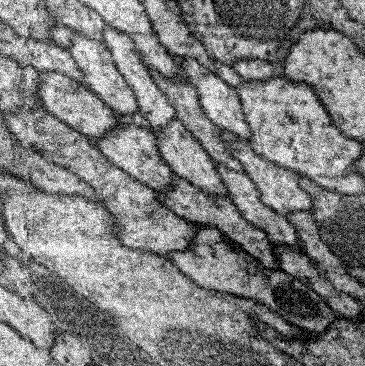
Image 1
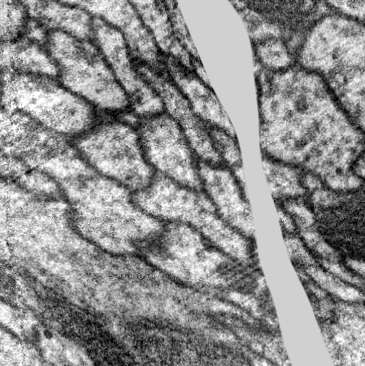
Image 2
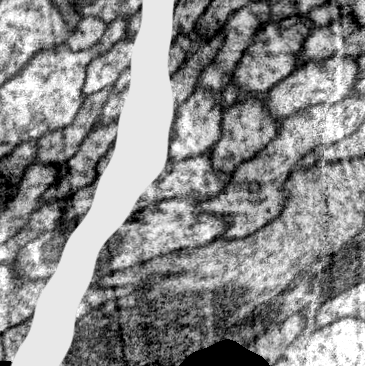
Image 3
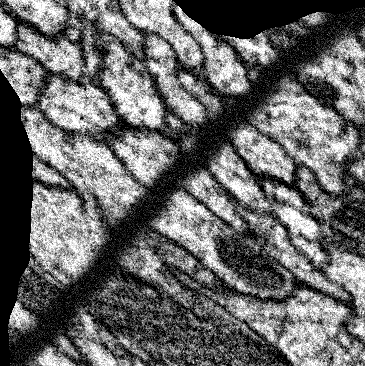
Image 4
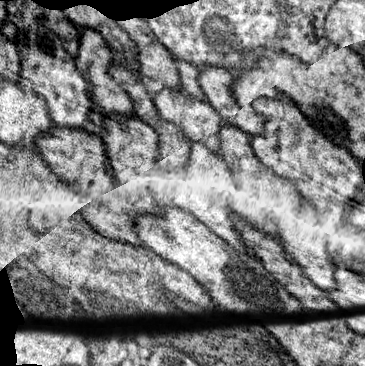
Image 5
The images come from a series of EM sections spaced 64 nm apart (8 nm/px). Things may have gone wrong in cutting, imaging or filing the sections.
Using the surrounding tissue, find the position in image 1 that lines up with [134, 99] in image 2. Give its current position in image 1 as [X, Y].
[138, 97]

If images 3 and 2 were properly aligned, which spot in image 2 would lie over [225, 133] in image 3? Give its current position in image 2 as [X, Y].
[127, 145]

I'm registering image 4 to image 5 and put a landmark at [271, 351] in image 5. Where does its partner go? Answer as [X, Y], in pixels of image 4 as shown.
[259, 358]

